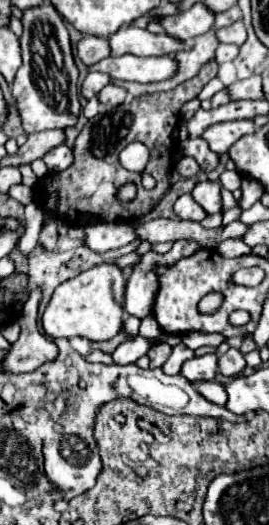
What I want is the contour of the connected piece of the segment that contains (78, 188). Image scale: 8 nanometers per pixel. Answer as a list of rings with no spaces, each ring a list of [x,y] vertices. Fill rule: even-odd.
[[[215,59],[205,63],[201,67],[201,71],[189,79],[187,83],[181,83],[179,87],[167,91],[167,93],[155,93],[155,95],[141,95],[135,97],[131,103],[121,103],[119,107],[99,113],[93,119],[87,121],[87,125],[81,129],[81,133],[75,139],[73,145],[73,163],[71,167],[67,167],[67,171],[55,173],[55,175],[47,175],[43,177],[33,189],[35,189],[35,197],[39,197],[39,201],[43,203],[49,195],[57,195],[59,197],[59,207],[57,207],[57,217],[61,215],[69,227],[85,227],[91,225],[95,221],[131,221],[133,217],[143,217],[147,213],[151,213],[159,201],[165,197],[167,189],[169,189],[169,171],[171,171],[171,153],[175,151],[175,137],[173,137],[173,129],[179,123],[179,111],[181,107],[195,99],[203,85],[207,81],[211,81],[217,75],[217,63]],[[131,141],[141,141],[149,147],[151,157],[149,163],[145,167],[145,173],[155,177],[157,185],[149,191],[143,189],[141,185],[141,173],[131,173],[127,169],[121,167],[119,159],[119,151],[131,143]],[[127,181],[135,181],[137,183],[137,199],[131,203],[119,203],[115,201],[115,191],[125,185]]]

